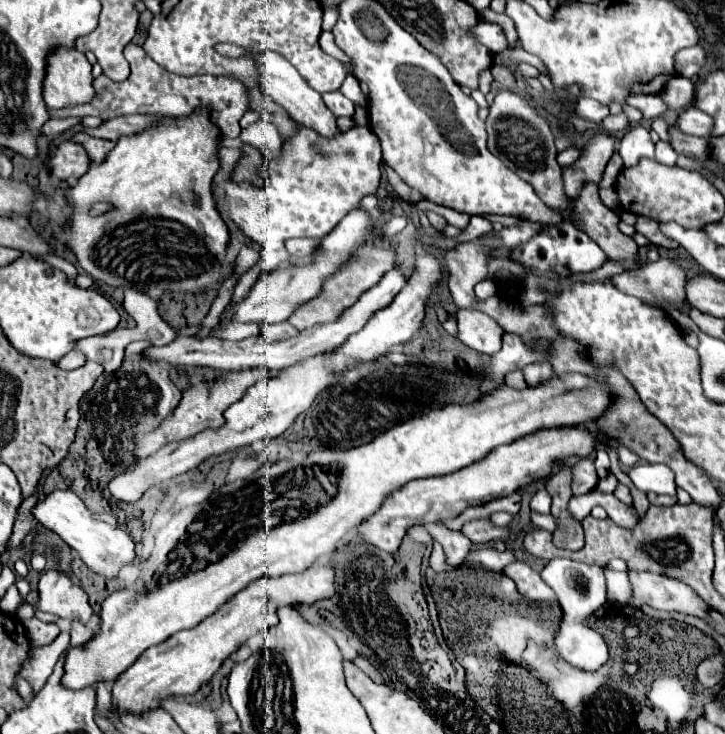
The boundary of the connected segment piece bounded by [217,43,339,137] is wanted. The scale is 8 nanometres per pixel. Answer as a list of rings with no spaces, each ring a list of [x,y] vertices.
[[[231,43],[217,45],[217,53],[221,53],[223,57],[233,57],[233,59],[245,57],[245,55],[253,57],[255,59],[255,65],[259,69],[259,85],[261,85],[261,91],[263,91],[265,97],[269,97],[273,103],[281,105],[299,125],[309,127],[309,129],[315,129],[323,137],[337,135],[339,129],[337,129],[335,117],[327,109],[327,105],[323,103],[321,95],[315,89],[311,89],[309,85],[305,85],[305,81],[301,79],[301,75],[297,73],[297,69],[289,61],[285,61],[281,55],[271,53],[271,51],[265,51],[265,53],[249,53],[245,49],[241,49],[239,45],[231,45]]]

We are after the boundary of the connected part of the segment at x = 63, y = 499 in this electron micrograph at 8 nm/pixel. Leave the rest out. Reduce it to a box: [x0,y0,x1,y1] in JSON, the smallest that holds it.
[33,491,135,579]

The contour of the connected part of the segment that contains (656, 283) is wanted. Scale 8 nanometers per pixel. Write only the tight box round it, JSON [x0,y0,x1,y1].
[611,259,685,309]

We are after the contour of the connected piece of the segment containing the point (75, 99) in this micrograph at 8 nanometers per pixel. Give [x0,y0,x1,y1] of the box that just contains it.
[43,49,93,109]

